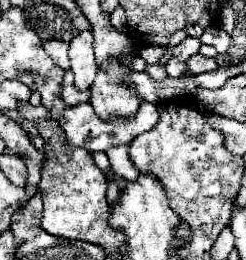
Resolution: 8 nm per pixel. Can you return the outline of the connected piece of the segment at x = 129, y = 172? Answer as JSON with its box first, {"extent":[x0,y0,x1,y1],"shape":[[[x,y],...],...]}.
{"extent":[106,146,140,180],"shape":[[[112,146],[110,150],[106,150],[106,156],[110,160],[112,172],[118,174],[120,178],[136,180],[140,176],[136,166],[132,166],[132,160],[128,158],[128,146]]]}

